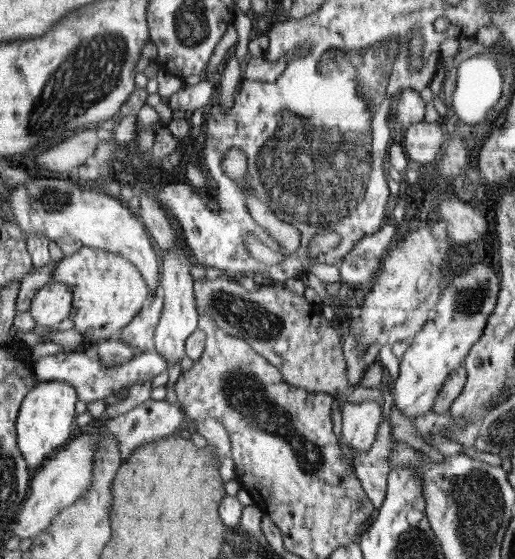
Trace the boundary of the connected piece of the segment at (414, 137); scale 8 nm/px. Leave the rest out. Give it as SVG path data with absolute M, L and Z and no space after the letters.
M441 121L423 122L409 126L400 141L409 162L427 164L438 157L444 143L446 129Z

